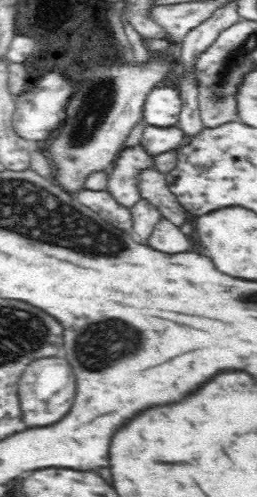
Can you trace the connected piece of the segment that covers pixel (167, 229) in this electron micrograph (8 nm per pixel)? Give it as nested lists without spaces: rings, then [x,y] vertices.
[[[162,217],[152,231],[147,241],[153,249],[163,253],[177,253],[191,251],[189,238],[183,233],[179,225],[171,223],[166,217]]]

